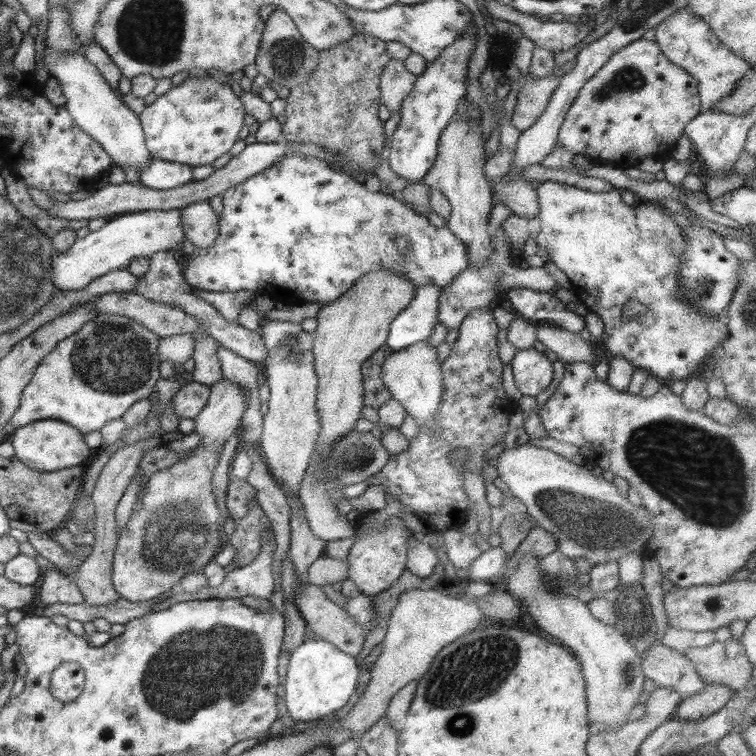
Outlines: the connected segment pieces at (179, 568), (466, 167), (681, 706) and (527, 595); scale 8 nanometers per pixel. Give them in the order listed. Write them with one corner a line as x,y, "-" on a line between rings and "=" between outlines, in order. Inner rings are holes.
222,376
217,384
210,387
210,394
205,406
193,418
193,431
200,437
197,446
191,449
191,454
185,460
175,462
165,470
157,470
147,478
147,482
143,486
143,494
139,494
125,526
118,528
117,532
111,566
111,581
118,599
128,602
144,602
155,599
164,592
172,591
177,588
185,574
201,573
205,565
213,560
213,556
220,550
220,540
225,537
219,530
221,510
215,502
211,477
213,477
213,469
219,459
219,451
221,451
223,443
236,431
245,406
247,406
247,397
245,397
244,390
237,384
228,382
=
453,118
439,136
433,167
420,181
428,188
438,188
447,199
451,213
444,226
462,243
468,266
473,268
481,268
492,256
492,236
487,233
487,228
490,222
489,212
495,204
491,181
486,180
482,172
487,159
483,159
484,143
480,137
479,125
=
707,685
705,689
680,699
675,717
686,722
698,722
722,709
731,698
733,691
723,685
=
523,555
506,579
504,588
525,606
543,632
557,638
577,660
585,682
588,723
594,723
598,733
619,731
629,722
629,711
639,702
638,695
643,691
642,684
646,679
643,670
639,669
638,654
631,646
632,639
619,633
615,626
599,623
590,614
586,603
573,596
548,592
540,582
542,576
537,562
539,558

